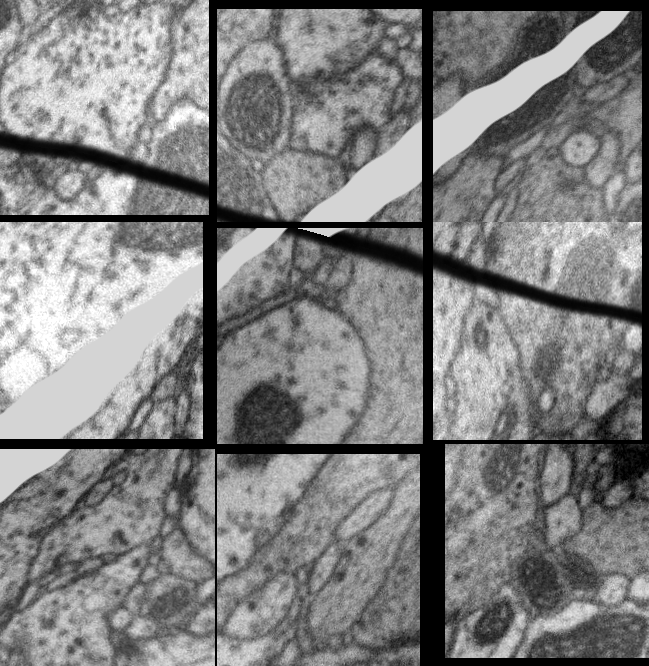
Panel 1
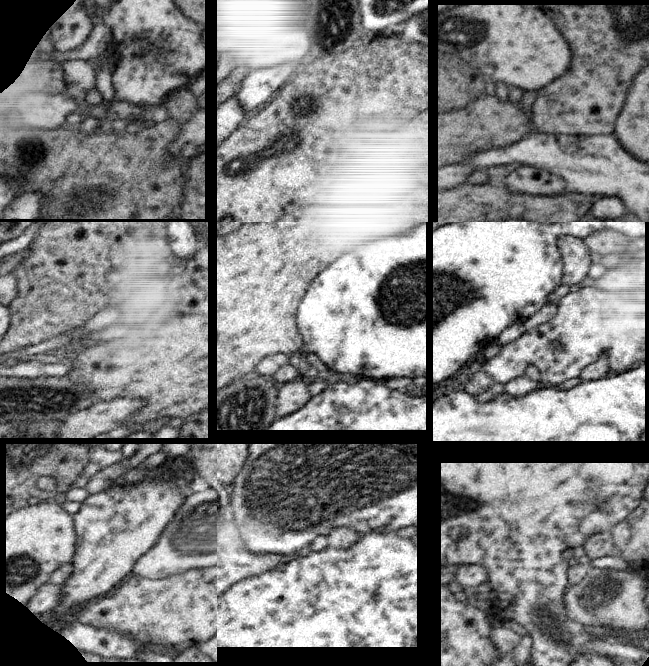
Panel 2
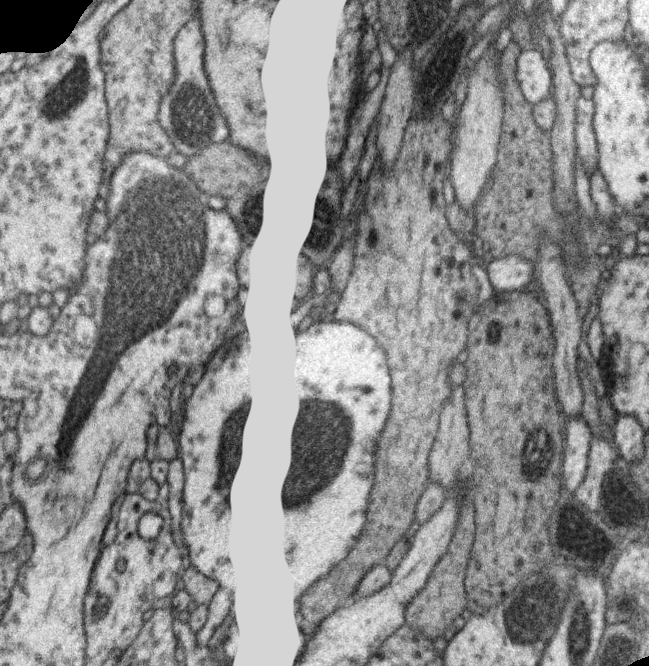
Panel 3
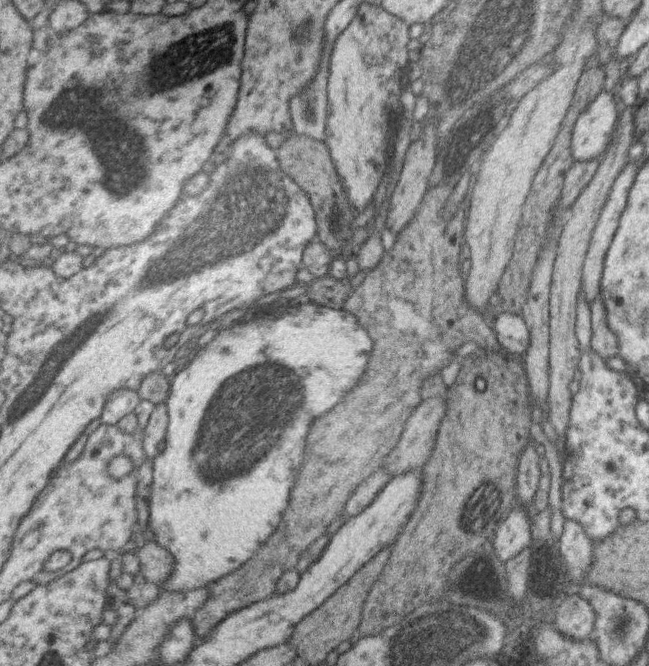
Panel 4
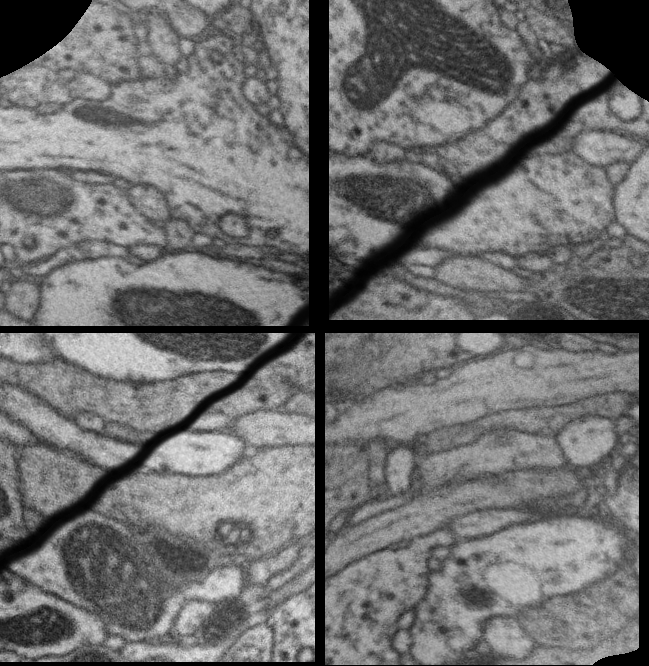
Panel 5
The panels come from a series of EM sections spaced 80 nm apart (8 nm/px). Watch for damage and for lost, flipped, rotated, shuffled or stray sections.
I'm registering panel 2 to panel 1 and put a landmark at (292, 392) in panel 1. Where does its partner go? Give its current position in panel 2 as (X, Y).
(377, 299)

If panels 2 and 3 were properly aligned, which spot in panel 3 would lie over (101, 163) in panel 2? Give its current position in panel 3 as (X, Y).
(595, 245)

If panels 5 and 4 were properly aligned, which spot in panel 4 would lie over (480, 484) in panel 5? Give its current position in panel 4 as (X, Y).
(560, 271)

